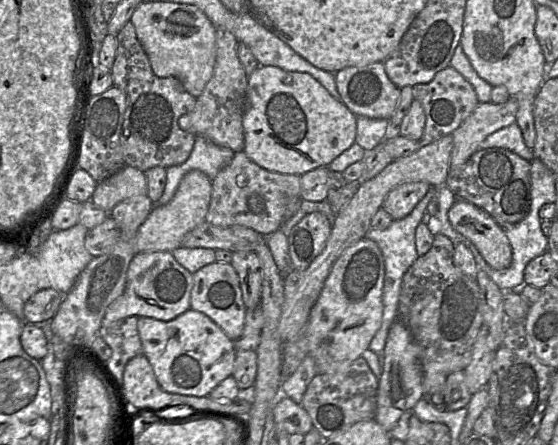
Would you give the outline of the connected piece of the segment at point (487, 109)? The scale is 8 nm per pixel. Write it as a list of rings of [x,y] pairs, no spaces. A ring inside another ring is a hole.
[[[510,97],[506,102],[480,103],[452,133],[453,149],[450,170],[462,166],[479,150],[479,144],[490,134],[516,122],[518,101]]]

